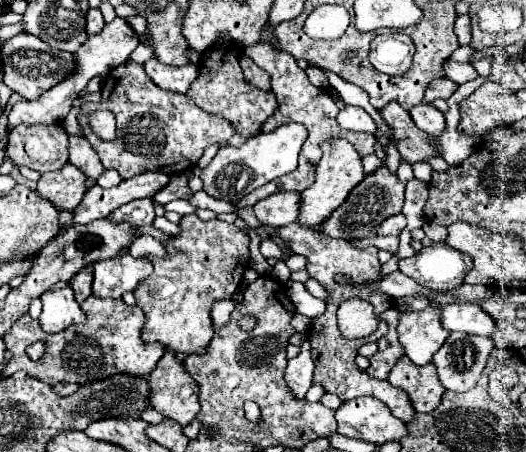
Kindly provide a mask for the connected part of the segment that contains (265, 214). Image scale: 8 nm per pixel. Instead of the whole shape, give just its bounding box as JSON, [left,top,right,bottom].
[254,192,300,228]

